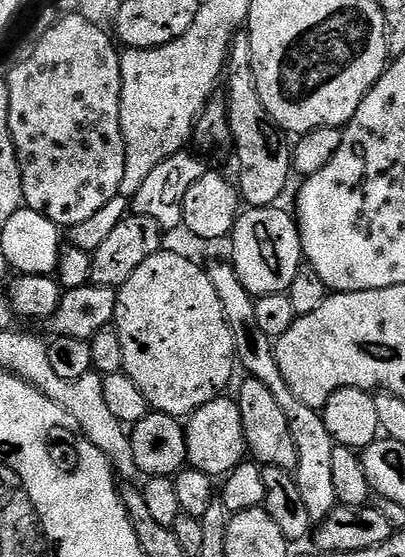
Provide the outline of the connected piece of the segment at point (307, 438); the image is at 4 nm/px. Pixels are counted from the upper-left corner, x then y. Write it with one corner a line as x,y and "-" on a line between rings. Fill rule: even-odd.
217,260
213,265
205,268
207,278
211,278
211,286
215,289
215,295
223,305
223,318
227,318
227,326
231,330
233,339
233,355
236,363
246,368
252,379
263,382
267,390
271,390
275,402
279,402
279,410
287,418
287,426
291,430
291,438
297,451
297,466
295,479
299,486
299,495
303,497
303,507
306,508
310,521
320,522
333,513
338,507
339,501
335,494
335,484
331,478
331,454
334,450
333,439
323,422
320,411
295,398
291,394
291,386
283,382
283,373
279,370
279,362
275,362
274,341
257,324
255,319
254,297
239,282
239,274
233,268
232,263

